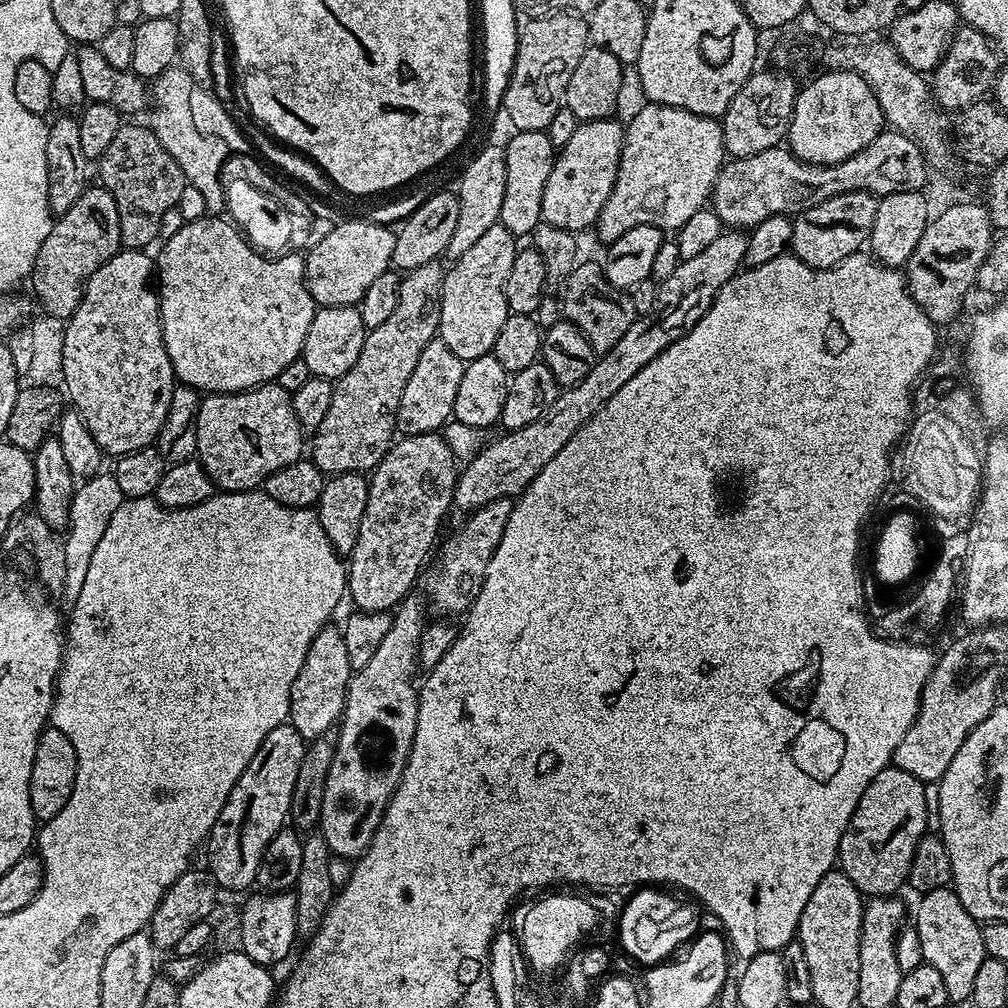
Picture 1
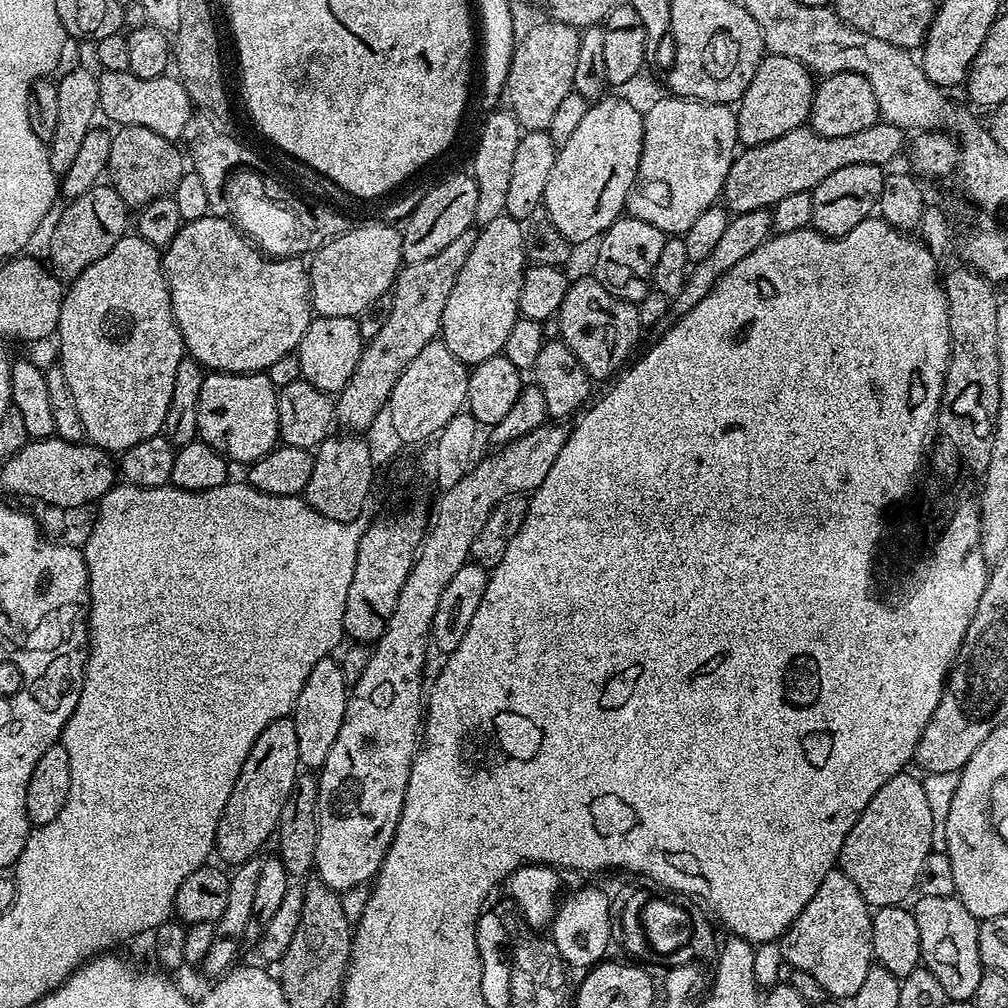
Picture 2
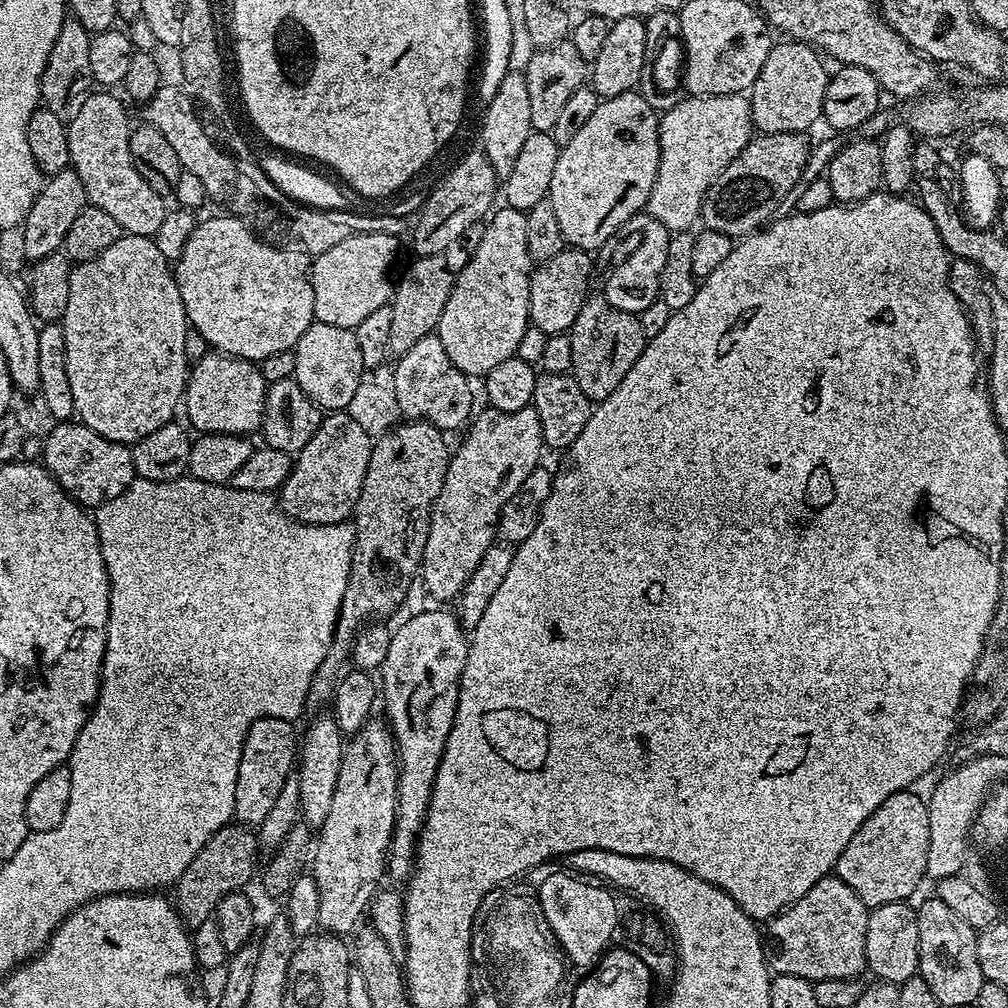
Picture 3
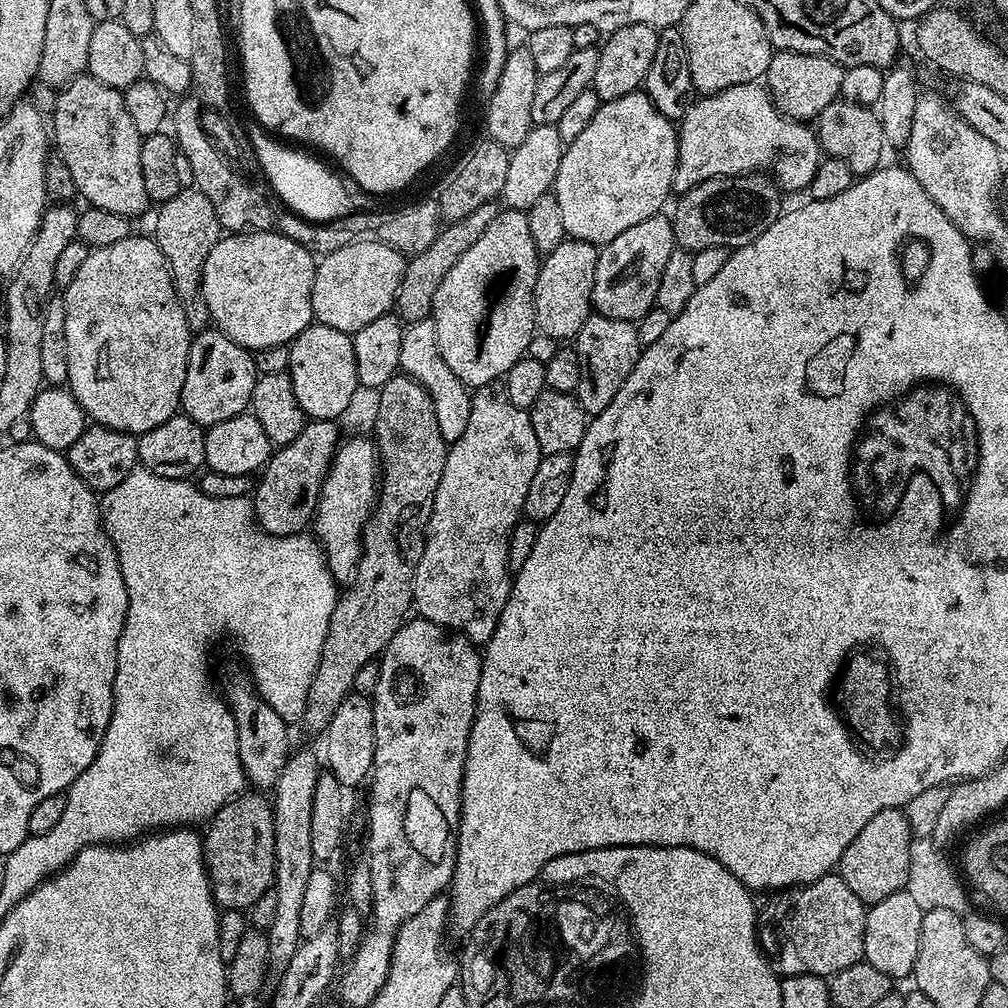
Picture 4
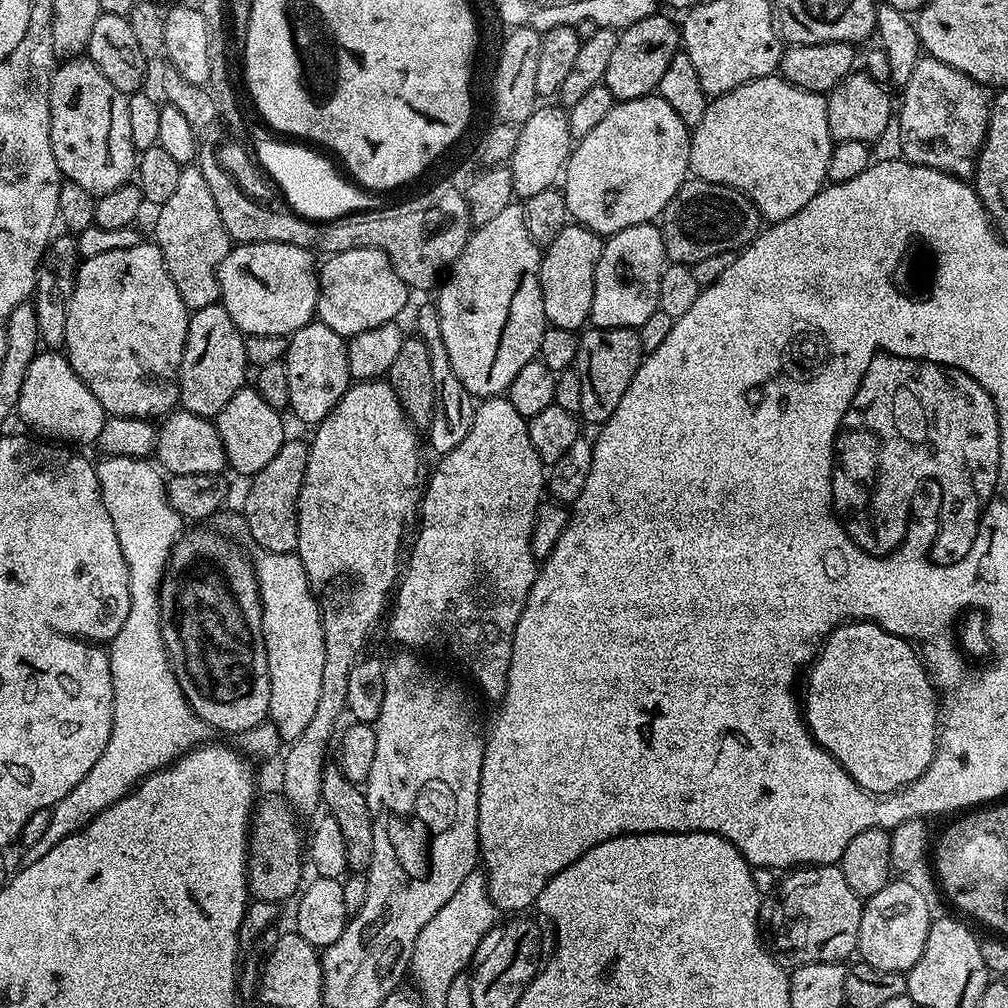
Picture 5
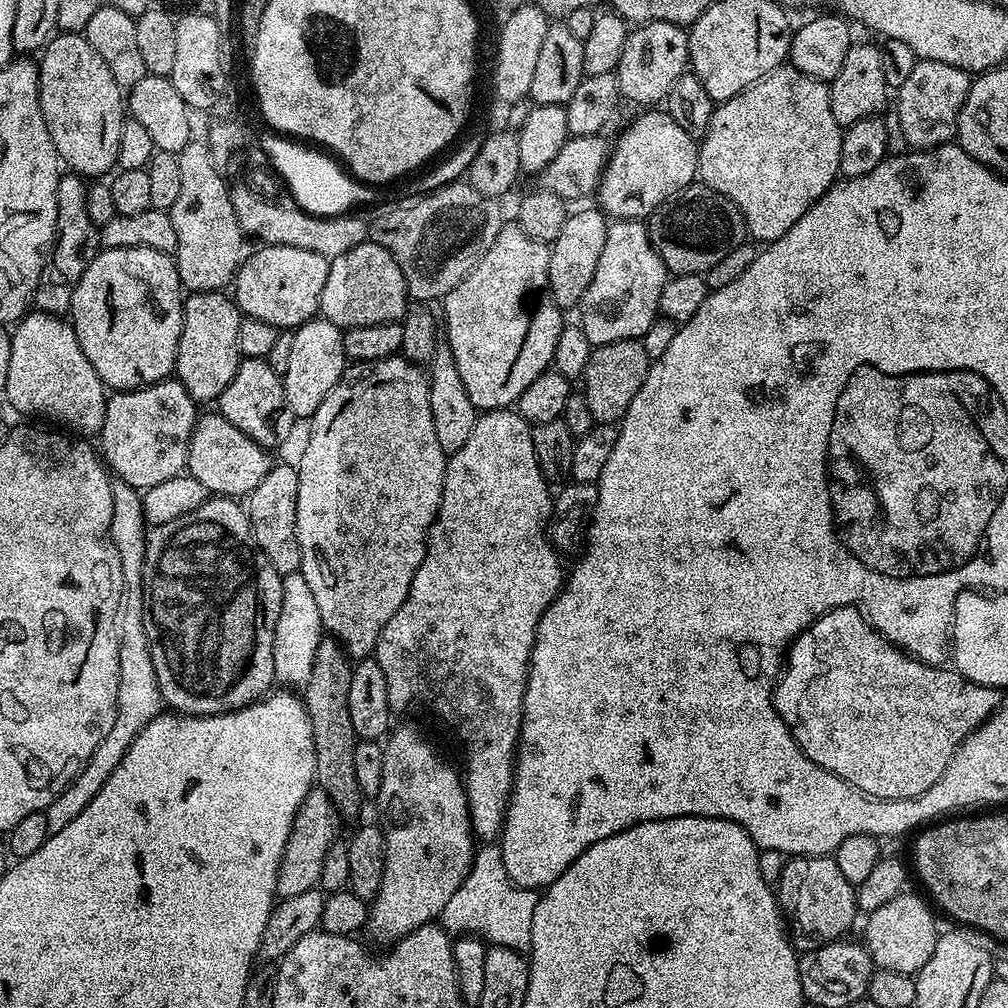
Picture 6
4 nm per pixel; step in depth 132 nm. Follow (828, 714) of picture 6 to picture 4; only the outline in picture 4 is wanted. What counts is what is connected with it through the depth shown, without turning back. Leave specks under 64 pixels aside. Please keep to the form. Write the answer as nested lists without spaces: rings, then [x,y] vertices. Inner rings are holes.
[[[864,654],[853,655],[845,663],[838,680],[842,719],[861,745],[869,744],[872,748],[891,749],[899,745],[902,739],[902,724],[894,711],[894,684],[890,679],[890,668],[879,655],[860,655]]]

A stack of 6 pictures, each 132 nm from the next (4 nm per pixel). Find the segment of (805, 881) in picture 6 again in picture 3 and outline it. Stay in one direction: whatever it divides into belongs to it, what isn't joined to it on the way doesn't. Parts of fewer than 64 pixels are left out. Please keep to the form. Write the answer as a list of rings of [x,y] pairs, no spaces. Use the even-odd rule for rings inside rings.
[[[835,874],[823,876],[798,902],[794,902],[783,912],[779,912],[766,924],[766,936],[772,939],[770,944],[770,968],[773,973],[782,976],[797,976],[810,981],[822,978],[856,978],[866,968],[866,922],[870,909],[861,902],[858,894],[846,886]]]

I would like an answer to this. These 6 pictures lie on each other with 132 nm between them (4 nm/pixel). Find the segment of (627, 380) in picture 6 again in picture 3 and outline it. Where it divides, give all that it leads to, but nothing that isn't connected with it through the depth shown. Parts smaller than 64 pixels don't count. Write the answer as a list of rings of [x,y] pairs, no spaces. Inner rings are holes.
[[[603,294],[589,295],[588,300],[578,310],[572,331],[567,333],[570,346],[574,350],[571,375],[582,386],[582,394],[593,402],[610,398],[618,390],[618,382],[630,374],[630,366],[638,362],[646,343],[639,315],[626,310],[618,310]]]

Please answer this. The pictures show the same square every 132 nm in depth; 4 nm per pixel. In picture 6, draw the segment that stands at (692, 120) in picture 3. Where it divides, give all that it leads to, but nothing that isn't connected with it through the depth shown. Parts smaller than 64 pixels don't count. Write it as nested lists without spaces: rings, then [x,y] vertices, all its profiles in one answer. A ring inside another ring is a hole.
[[[781,66],[770,70],[770,74],[766,74],[746,90],[734,94],[734,98],[721,100],[713,107],[710,126],[704,131],[703,137],[698,144],[700,149],[698,176],[703,183],[710,185],[715,192],[720,192],[723,196],[736,203],[738,210],[746,221],[747,235],[753,241],[761,242],[760,240],[764,240],[763,242],[771,242],[782,238],[782,234],[786,234],[786,230],[790,230],[790,226],[794,226],[794,222],[798,222],[798,218],[802,218],[802,214],[806,214],[806,210],[810,210],[810,206],[814,206],[818,202],[818,198],[822,198],[822,194],[826,194],[826,190],[831,184],[836,183],[840,176],[842,126],[834,118],[834,110],[830,110],[828,89],[829,85],[825,81],[810,78],[794,67]]]

